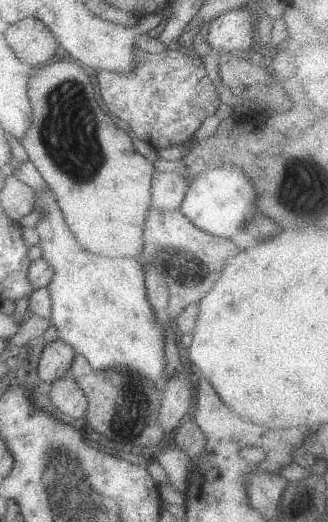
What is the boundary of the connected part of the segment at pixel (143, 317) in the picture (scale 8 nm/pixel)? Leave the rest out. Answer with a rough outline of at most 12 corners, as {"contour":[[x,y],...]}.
{"contour":[[35,193],[58,339],[93,371],[168,380],[135,258],[87,253]]}

